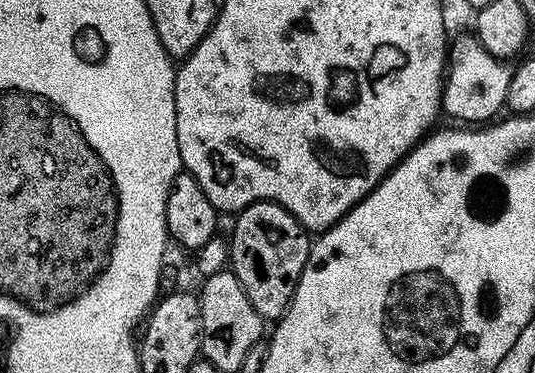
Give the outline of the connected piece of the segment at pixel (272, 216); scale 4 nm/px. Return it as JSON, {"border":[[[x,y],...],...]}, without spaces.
{"border":[[[274,201],[250,203],[244,211],[238,212],[234,219],[235,228],[231,231],[231,263],[229,263],[229,269],[236,275],[237,280],[243,283],[244,291],[257,313],[264,320],[278,320],[291,304],[291,298],[297,289],[297,281],[305,269],[305,261],[311,255],[312,236],[307,228],[299,224],[293,213],[289,213],[280,203]]]}

